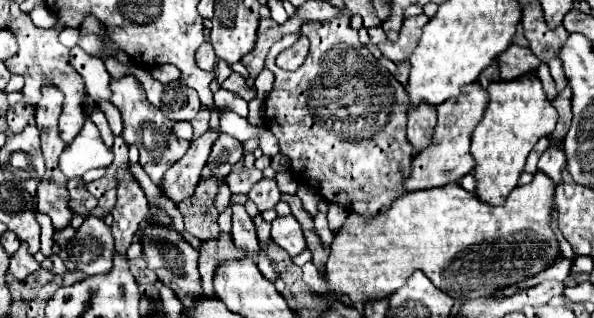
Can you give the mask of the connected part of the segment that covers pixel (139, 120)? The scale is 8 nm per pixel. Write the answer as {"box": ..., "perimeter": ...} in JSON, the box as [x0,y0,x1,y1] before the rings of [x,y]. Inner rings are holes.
{"box":[110,77,188,185],"perimeter":[[[124,77],[120,81],[112,81],[112,99],[110,101],[122,113],[124,141],[132,143],[140,149],[140,165],[144,167],[146,175],[158,185],[164,171],[168,171],[168,167],[172,167],[172,163],[176,163],[178,159],[184,157],[184,151],[188,151],[188,141],[180,141],[178,137],[174,137],[172,121],[164,119],[164,115],[160,115],[160,109],[156,109],[148,103],[142,85],[134,77]]]}

